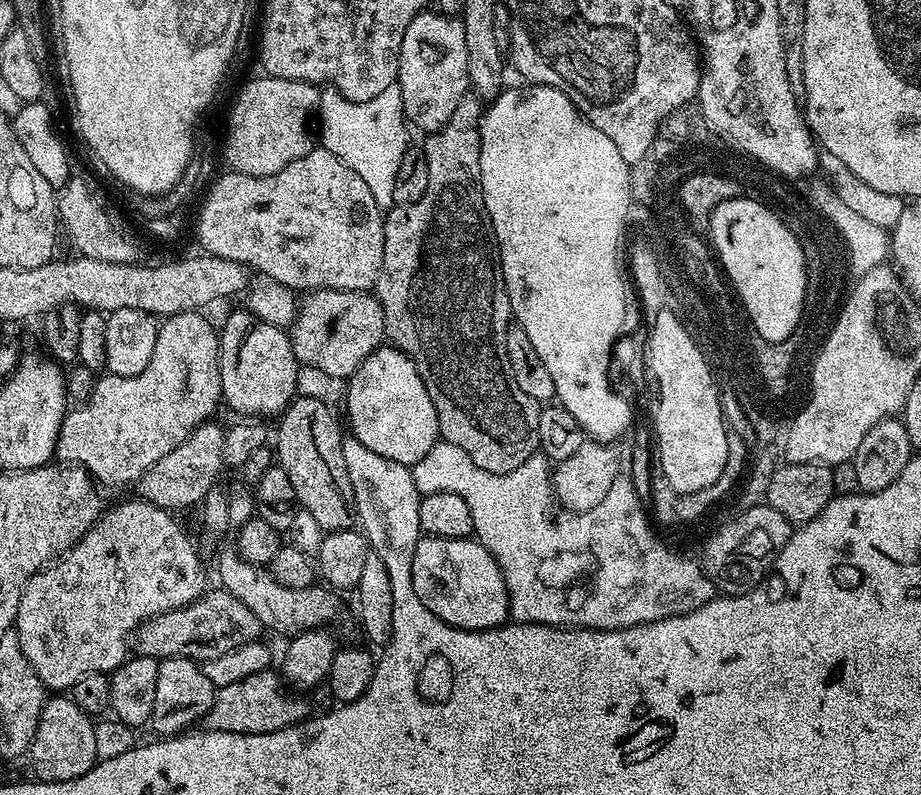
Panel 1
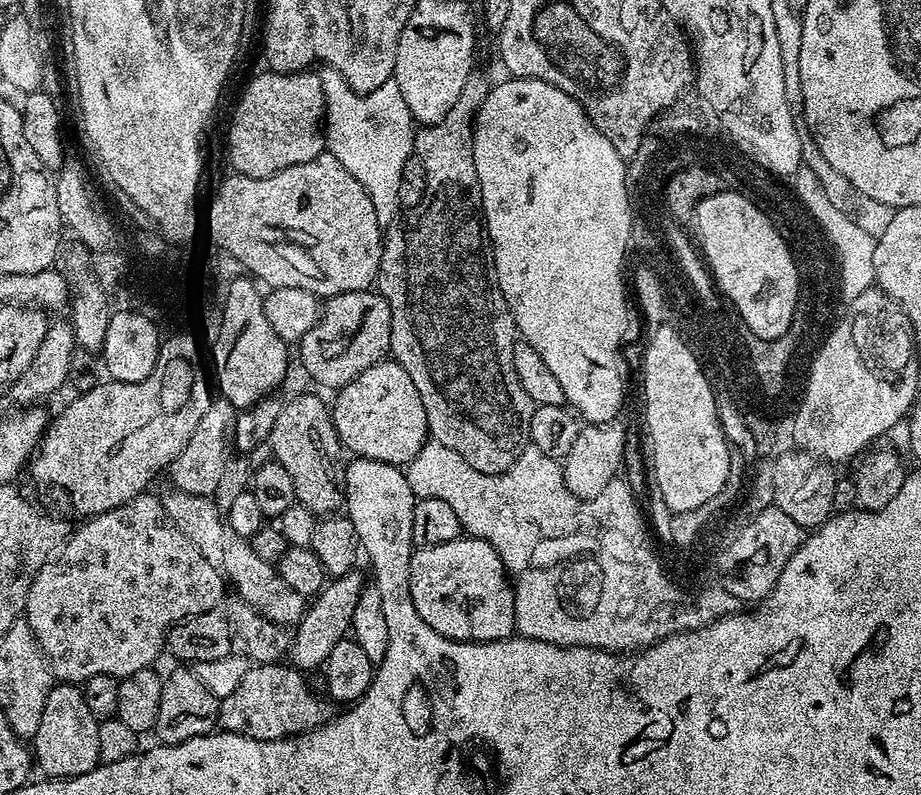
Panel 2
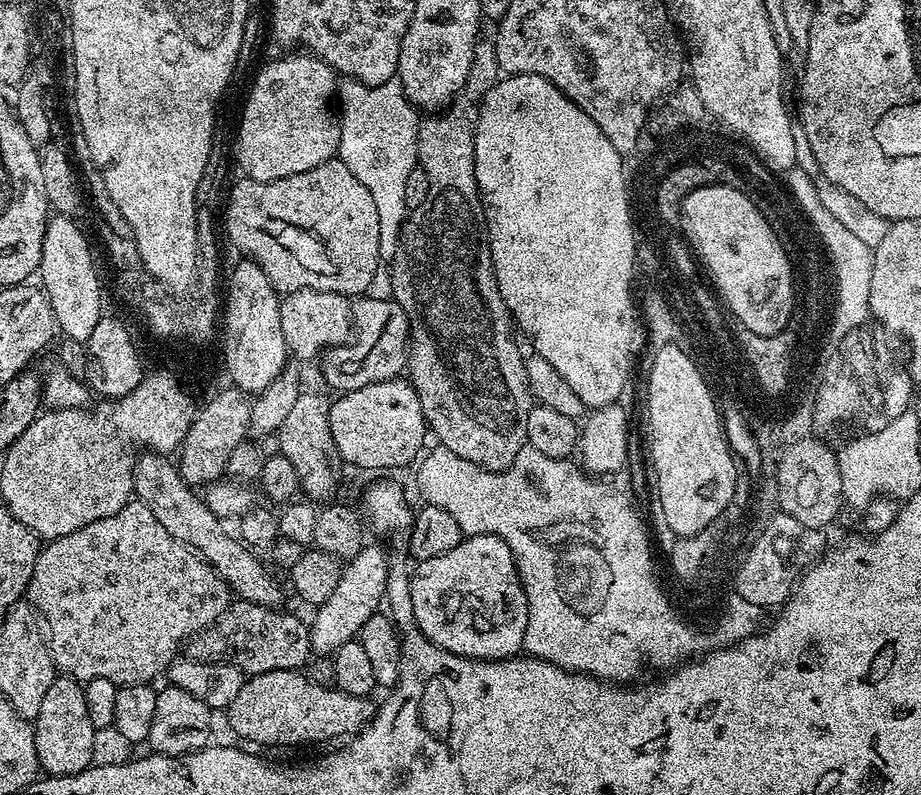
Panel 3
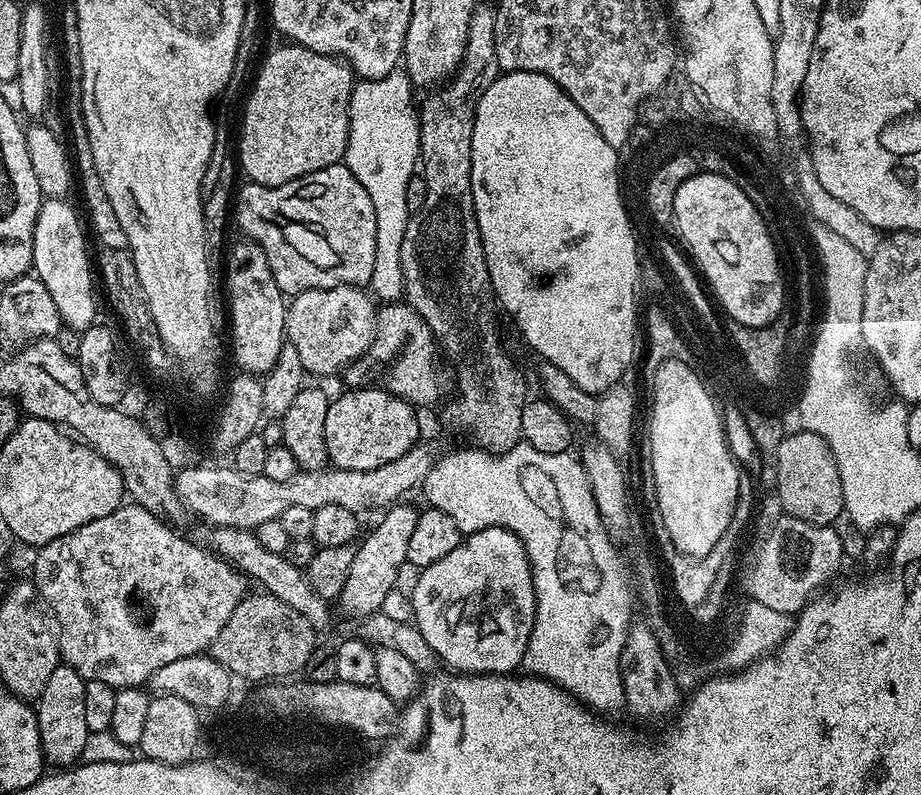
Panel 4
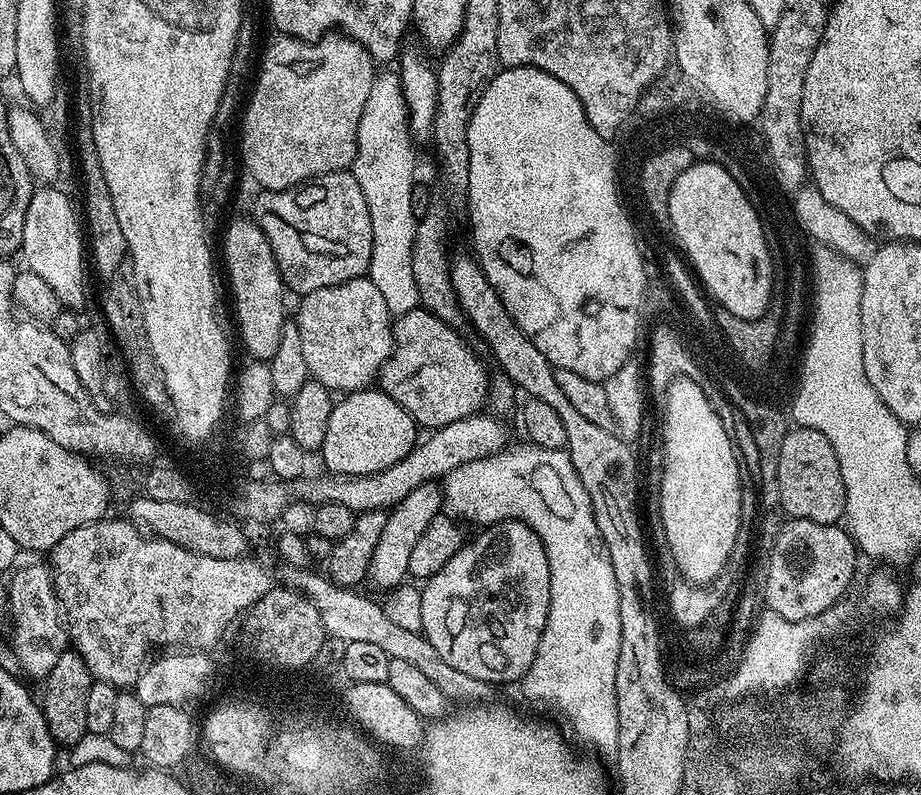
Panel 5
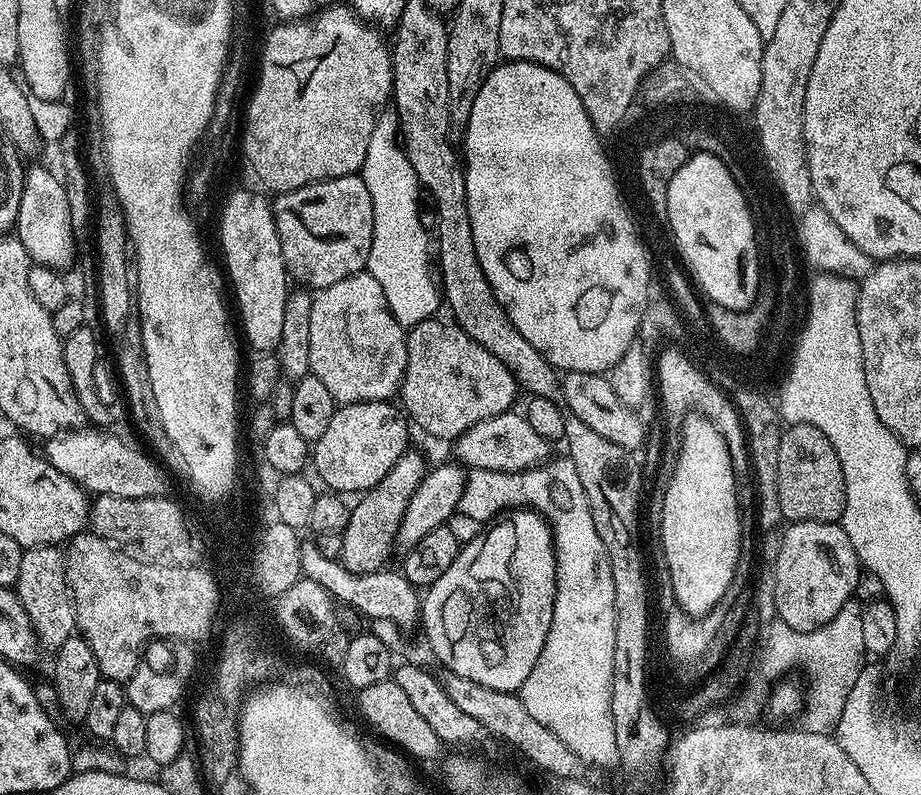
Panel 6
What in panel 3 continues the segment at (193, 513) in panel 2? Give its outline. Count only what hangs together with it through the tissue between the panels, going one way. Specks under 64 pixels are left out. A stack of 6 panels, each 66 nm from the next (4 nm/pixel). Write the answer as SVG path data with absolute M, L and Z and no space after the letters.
M141 451L136 457L136 467L132 470L132 487L135 499L140 500L158 518L163 528L174 538L187 544L193 552L204 557L204 560L215 568L218 575L239 599L254 602L258 606L280 608L283 605L284 592L280 584L264 569L257 553L249 548L243 540L232 536L224 529L225 521L214 514L204 504L199 495L195 496L193 485L186 483L180 476L179 467L172 464L167 455L159 452Z

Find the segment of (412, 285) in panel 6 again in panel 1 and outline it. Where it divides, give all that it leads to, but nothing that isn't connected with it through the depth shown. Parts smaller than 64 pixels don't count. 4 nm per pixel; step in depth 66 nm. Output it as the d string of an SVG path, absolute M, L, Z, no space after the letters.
M399 83L386 86L378 98L370 102L347 100L338 89L331 86L320 88L320 106L318 109L318 140L334 158L346 162L362 182L366 182L374 202L381 210L393 207L394 178L398 178L398 166L410 147L408 141L410 125L404 118L402 94Z

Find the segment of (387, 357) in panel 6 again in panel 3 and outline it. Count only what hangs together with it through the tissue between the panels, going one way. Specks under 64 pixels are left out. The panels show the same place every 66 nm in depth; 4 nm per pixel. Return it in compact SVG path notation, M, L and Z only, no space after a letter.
M303 288L287 293L280 302L280 317L288 351L300 362L312 359L315 361L325 350L345 343L353 331L349 301L338 292L319 292Z

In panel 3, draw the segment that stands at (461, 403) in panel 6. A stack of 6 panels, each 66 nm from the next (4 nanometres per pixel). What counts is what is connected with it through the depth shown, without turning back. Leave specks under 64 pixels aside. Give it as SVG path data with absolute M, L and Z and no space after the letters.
M365 294L350 304L354 335L350 342L337 344L319 357L320 372L324 380L337 393L353 392L362 386L383 380L395 380L405 371L408 359L408 319L391 298Z

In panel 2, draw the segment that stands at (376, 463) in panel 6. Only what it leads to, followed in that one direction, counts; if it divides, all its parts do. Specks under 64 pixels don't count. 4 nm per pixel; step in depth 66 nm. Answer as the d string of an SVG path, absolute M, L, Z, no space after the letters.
M391 358L362 370L358 378L339 389L335 396L336 401L330 404L332 421L341 445L353 457L365 456L378 462L406 466L429 439L426 410L418 386L410 382L410 374Z

